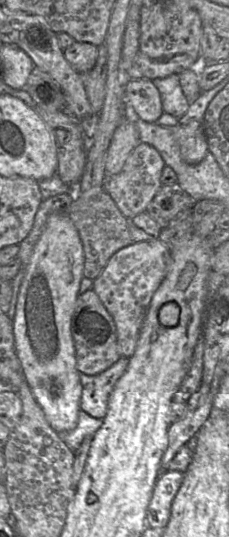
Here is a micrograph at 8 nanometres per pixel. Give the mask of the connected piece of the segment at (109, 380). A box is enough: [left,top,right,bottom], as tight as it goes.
[79,356,129,419]

